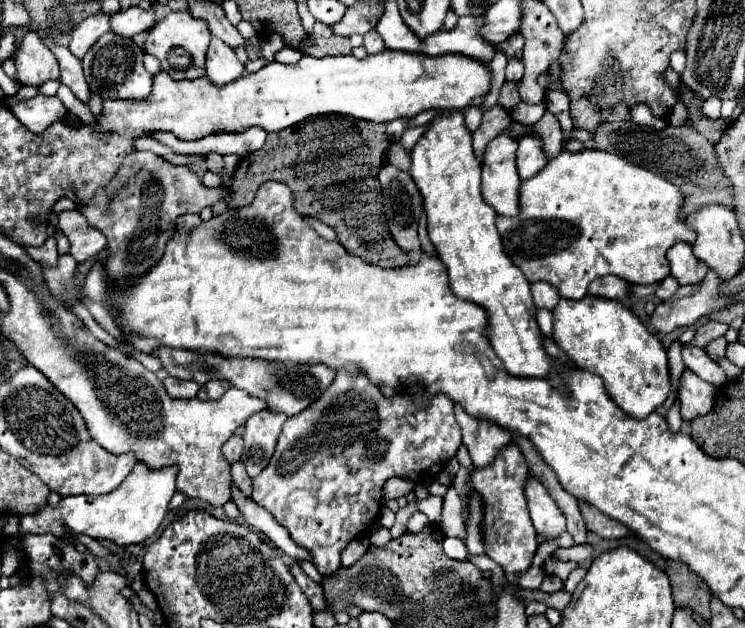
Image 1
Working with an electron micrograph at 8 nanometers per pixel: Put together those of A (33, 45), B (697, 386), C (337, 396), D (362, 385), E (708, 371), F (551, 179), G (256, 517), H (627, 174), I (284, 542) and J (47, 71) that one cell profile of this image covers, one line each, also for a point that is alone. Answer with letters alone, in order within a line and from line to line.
A J
B
C D
E
F H
G I

